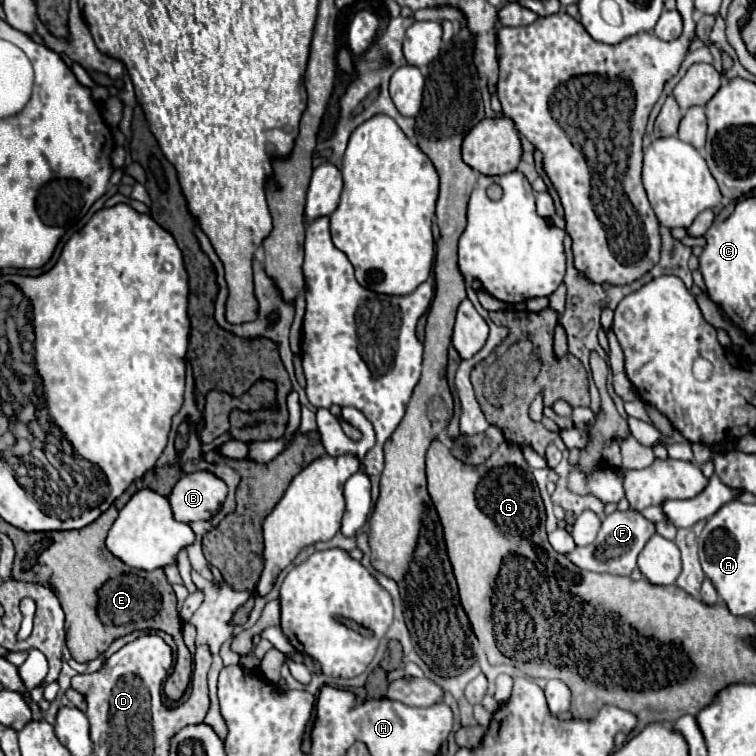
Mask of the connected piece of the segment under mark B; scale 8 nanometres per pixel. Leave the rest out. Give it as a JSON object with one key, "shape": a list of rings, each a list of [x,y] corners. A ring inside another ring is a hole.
{"shape":[[[197,471],[183,475],[171,495],[169,503],[173,509],[173,517],[181,523],[191,521],[207,521],[215,515],[225,501],[227,485],[207,471]]]}

